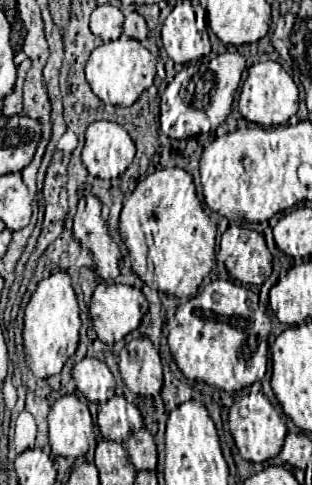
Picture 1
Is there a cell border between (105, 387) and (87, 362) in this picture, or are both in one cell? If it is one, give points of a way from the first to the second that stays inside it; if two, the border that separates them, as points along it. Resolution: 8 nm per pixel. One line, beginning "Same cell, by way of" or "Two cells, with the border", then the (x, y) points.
Same cell, by way of (94, 376)

